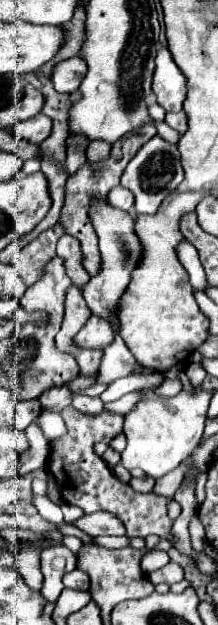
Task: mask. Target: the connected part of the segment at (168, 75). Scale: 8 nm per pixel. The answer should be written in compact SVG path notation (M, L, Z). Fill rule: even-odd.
M162 48L156 56L156 70L152 90L158 96L158 104L166 112L180 112L186 98L186 80L168 48Z

